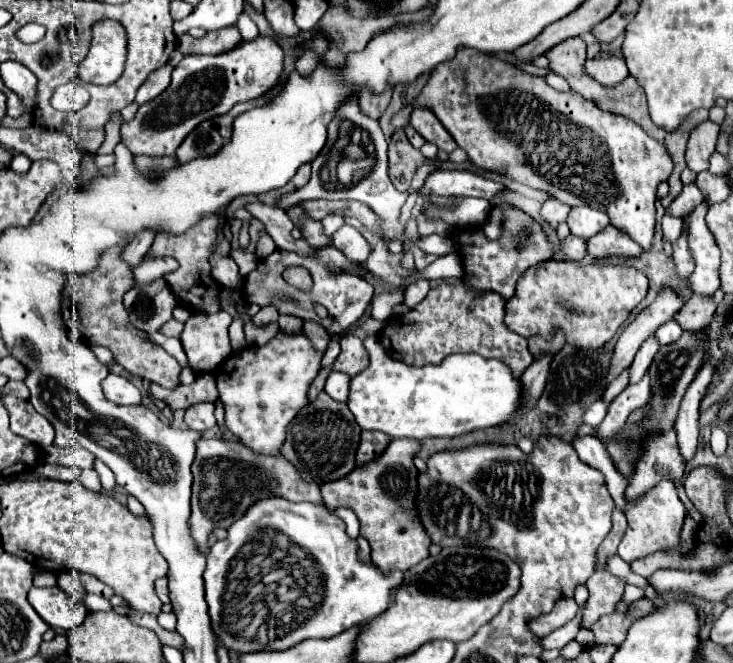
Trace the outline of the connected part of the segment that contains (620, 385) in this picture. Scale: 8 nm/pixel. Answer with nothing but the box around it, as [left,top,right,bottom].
[603,369,629,404]

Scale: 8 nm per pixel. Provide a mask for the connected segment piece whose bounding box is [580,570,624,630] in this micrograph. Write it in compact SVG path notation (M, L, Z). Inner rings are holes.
M596 570L588 578L586 586L588 586L590 598L584 606L584 616L580 626L590 630L590 626L600 616L614 612L614 606L622 598L622 592L624 592L624 580L614 576L610 570Z

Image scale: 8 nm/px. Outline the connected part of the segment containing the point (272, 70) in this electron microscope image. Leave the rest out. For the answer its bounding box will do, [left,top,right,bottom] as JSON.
[122,36,282,156]

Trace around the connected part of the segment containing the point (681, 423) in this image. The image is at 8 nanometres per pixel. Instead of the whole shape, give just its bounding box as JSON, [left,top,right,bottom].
[676,358,714,460]

